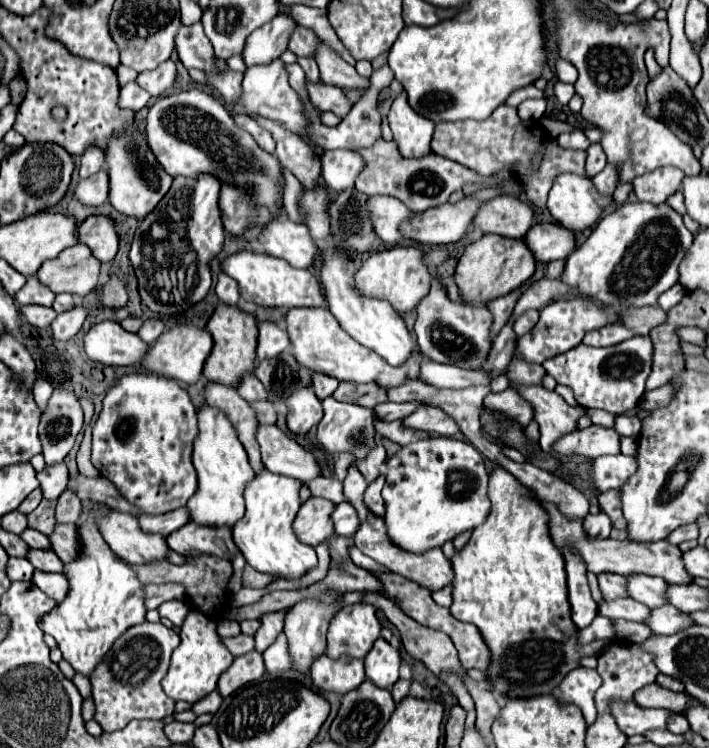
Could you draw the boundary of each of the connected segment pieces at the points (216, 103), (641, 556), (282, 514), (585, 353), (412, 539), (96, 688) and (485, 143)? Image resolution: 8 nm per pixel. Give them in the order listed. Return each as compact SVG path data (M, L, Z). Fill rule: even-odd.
M186 90L162 96L148 112L146 142L170 176L214 174L222 182L258 192L258 204L264 204L278 214L280 208L276 206L276 198L284 186L278 158L260 150L254 138L234 124L226 106L208 92Z
M544 504L548 514L550 514L550 532L552 532L552 542L562 548L566 544L574 546L576 552L584 558L584 562L588 564L590 572L596 574L604 574L604 572L612 572L612 574L622 574L622 576L632 576L632 574L650 574L650 576L662 576L668 584L692 584L692 576L686 572L684 562L682 562L682 552L678 550L678 546L672 546L664 540L660 542L652 542L652 544L634 544L634 542L626 542L626 540L594 540L588 538L582 530L582 522L580 520L564 520L562 514L558 514L556 506L552 504Z
M262 470L260 474L254 476L252 482L248 482L244 490L244 500L246 500L246 512L242 520L238 520L232 526L234 542L244 554L246 562L260 570L260 572L270 572L282 578L300 578L304 576L310 568L316 566L318 558L312 546L302 544L294 530L292 522L300 510L300 486L302 482L296 482L294 478L274 474L270 470Z
M632 336L620 344L608 348L594 348L580 344L556 358L548 358L542 364L558 384L566 384L574 390L574 396L584 408L602 408L610 414L622 414L638 406L644 394L644 382L652 366L652 340L650 336Z
M432 436L412 446L404 446L386 462L386 484L382 498L386 502L384 520L388 526L388 536L396 546L414 554L442 546L446 540L456 538L460 532L476 528L480 522L484 522L484 516L488 516L488 472L484 468L482 454L472 444L446 436Z
M142 622L138 626L132 626L114 642L114 646L108 650L108 654L100 660L100 664L90 674L92 696L96 702L94 720L102 726L104 732L116 732L136 718L162 720L174 714L174 700L164 694L160 682L168 672L170 656L178 644L180 644L180 636L172 628L166 628L162 622L158 624ZM122 678L128 680L144 678L144 680L126 682Z
M506 104L498 106L494 114L490 114L486 120L462 120L462 122L438 122L432 138L432 152L440 154L444 158L450 158L480 176L492 176L504 168L516 168L516 176L526 184L526 198L532 206L544 208L548 192L552 188L552 182L562 172L574 172L580 176L586 176L584 162L586 152L582 150L566 150L558 144L552 144L548 140L548 134L544 134L544 128L536 120L520 120L516 114L516 108L510 108ZM542 152L540 160L540 172L532 168L534 154Z

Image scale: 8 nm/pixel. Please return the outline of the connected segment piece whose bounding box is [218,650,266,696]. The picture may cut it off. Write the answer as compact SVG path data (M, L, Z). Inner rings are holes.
M252 650L248 654L236 656L232 666L220 676L218 690L222 696L230 696L234 690L244 686L246 682L262 678L264 672L266 672L266 668L264 668L264 660L262 660L260 652Z

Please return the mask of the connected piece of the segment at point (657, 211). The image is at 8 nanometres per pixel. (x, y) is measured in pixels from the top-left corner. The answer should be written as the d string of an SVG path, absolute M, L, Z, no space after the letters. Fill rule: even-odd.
M626 202L612 214L606 214L596 224L592 234L568 256L562 282L578 288L582 296L600 300L604 304L612 304L616 308L652 306L662 292L666 292L678 282L678 264L690 244L692 244L690 230L684 226L682 216L676 210L672 210L666 202L658 206L646 202Z

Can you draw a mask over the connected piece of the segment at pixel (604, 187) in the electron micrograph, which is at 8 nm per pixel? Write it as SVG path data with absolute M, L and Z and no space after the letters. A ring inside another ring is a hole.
M606 164L606 168L592 178L592 182L596 184L596 188L598 188L602 194L612 194L614 188L618 186L618 182L620 182L618 168L616 168L614 164Z

